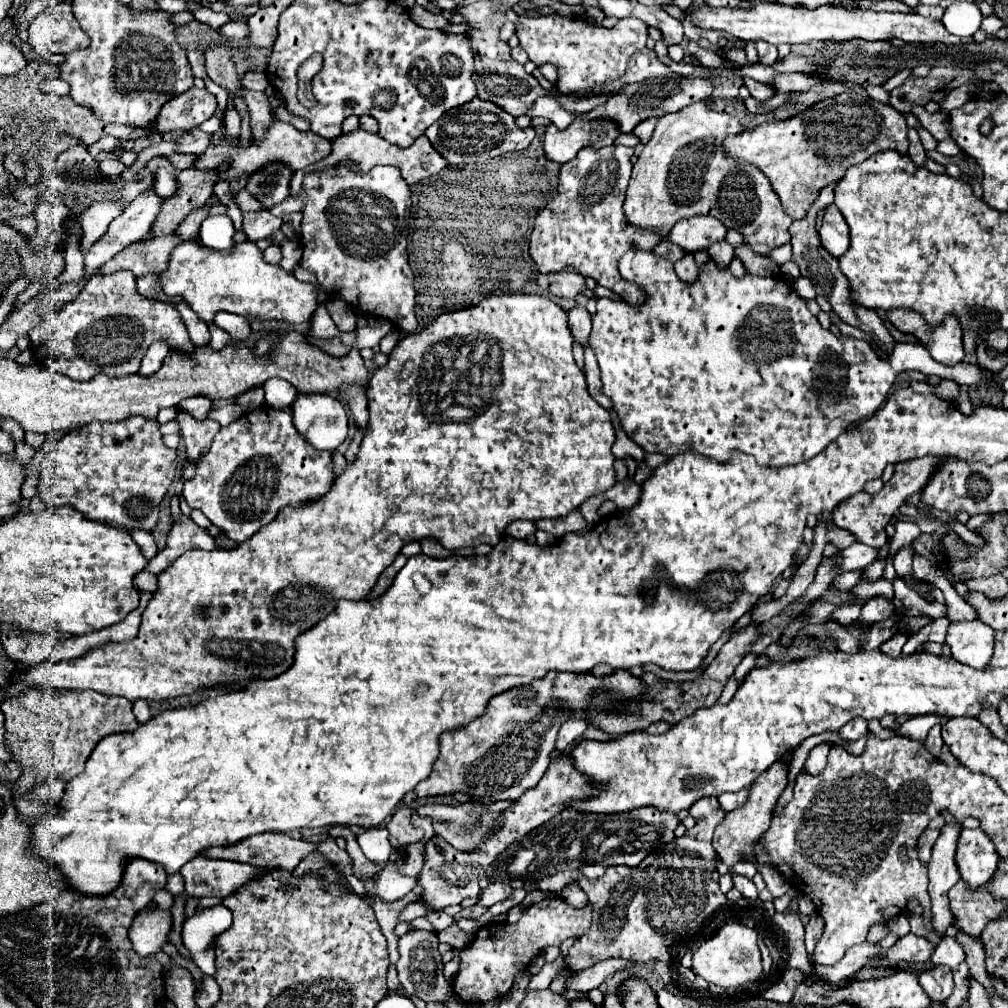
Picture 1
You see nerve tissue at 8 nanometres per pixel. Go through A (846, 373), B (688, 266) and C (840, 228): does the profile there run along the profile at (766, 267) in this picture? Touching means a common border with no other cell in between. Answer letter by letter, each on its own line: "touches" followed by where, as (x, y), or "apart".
A: touches (761, 276)
B: apart
C: apart

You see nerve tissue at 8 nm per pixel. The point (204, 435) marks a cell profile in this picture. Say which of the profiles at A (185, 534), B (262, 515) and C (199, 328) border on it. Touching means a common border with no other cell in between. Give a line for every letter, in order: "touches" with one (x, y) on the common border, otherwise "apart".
A: apart
B: touches (209, 447)
C: apart

